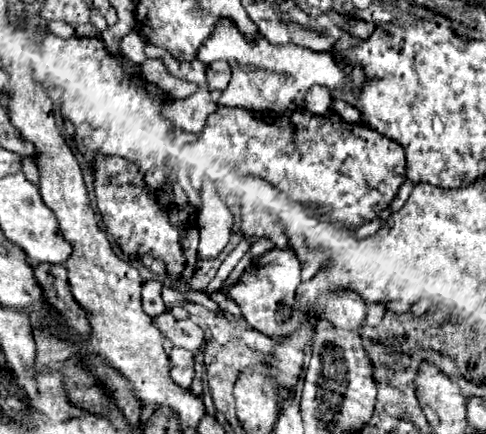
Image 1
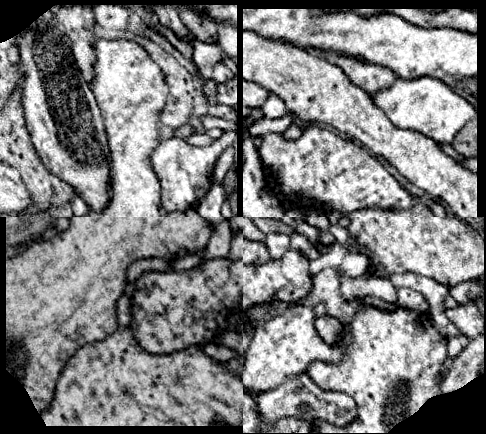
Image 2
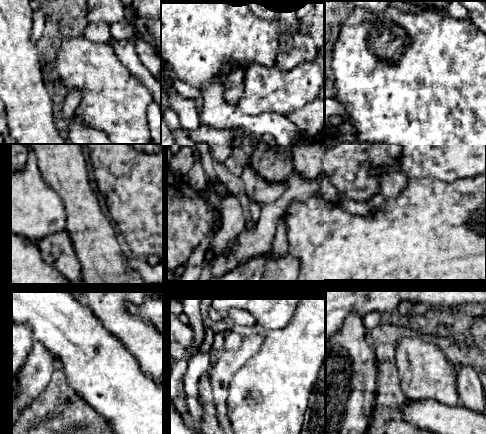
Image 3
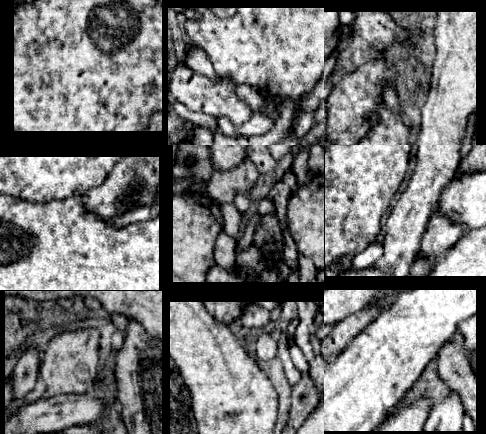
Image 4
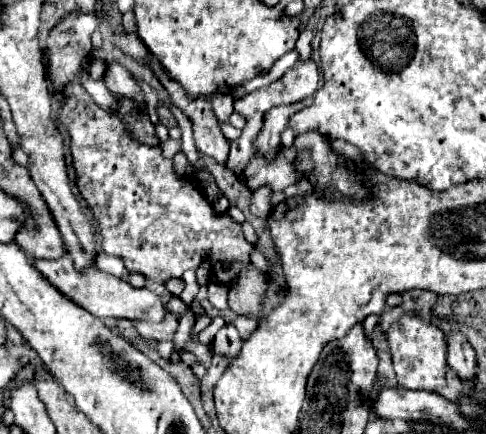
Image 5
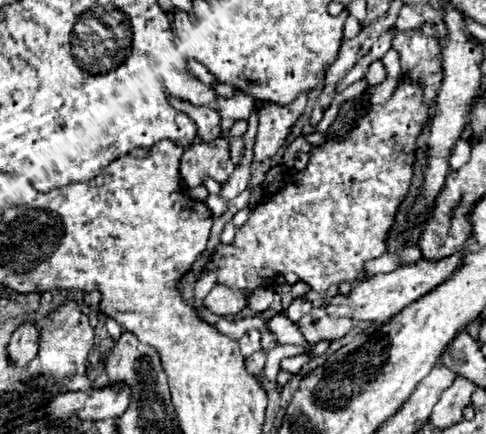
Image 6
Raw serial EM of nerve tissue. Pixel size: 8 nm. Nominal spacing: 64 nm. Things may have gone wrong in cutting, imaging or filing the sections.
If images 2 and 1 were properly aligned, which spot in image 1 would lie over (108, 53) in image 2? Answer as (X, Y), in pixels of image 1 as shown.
(265, 432)

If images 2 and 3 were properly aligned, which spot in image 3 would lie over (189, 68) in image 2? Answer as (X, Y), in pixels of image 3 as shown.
(208, 382)

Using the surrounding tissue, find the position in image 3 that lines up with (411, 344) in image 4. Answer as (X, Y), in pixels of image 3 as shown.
(75, 350)

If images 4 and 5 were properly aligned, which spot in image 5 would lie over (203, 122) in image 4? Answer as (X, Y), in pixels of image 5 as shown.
(288, 114)

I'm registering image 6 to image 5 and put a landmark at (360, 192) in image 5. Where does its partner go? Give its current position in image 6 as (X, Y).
(120, 196)

